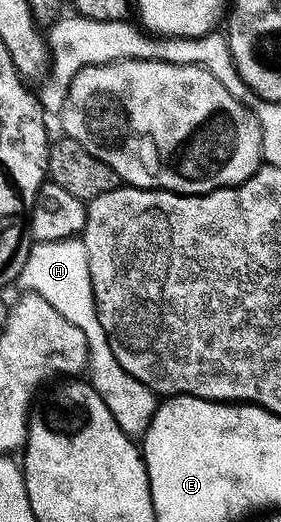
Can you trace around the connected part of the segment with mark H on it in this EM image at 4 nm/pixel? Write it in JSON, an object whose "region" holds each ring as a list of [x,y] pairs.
{"region":[[[73,237],[58,242],[33,244],[16,283],[18,287],[22,287],[21,290],[44,297],[62,317],[66,317],[66,321],[71,321],[78,329],[82,329],[88,342],[92,388],[99,391],[102,401],[106,401],[106,409],[114,413],[114,421],[118,421],[126,434],[133,437],[143,436],[156,412],[158,396],[149,387],[142,385],[142,381],[121,371],[118,361],[112,356],[106,329],[102,329],[96,316],[96,302],[92,296],[90,267],[83,238]]]}

